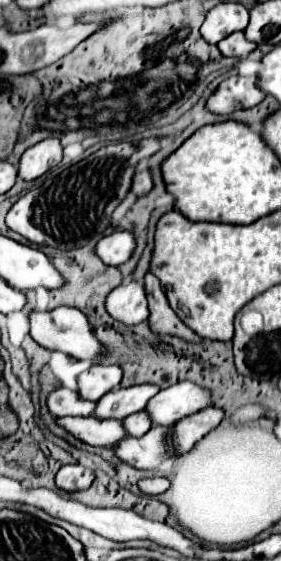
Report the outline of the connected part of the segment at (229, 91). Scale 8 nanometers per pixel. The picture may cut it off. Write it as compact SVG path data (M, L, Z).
M228 77L208 97L206 111L214 115L228 115L238 109L248 109L264 99L264 93L254 85L256 77Z

